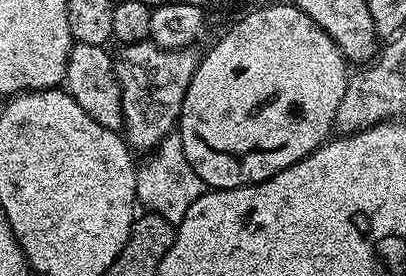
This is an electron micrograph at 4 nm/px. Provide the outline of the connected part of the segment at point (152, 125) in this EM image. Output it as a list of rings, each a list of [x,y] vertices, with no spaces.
[[[151,40],[140,41],[136,45],[125,45],[114,57],[114,72],[116,81],[120,84],[122,95],[122,111],[124,112],[124,127],[122,136],[133,150],[152,149],[163,142],[169,133],[177,128],[182,99],[190,87],[190,79],[194,79],[194,71],[200,65],[201,54],[195,53],[195,48],[162,49]]]

